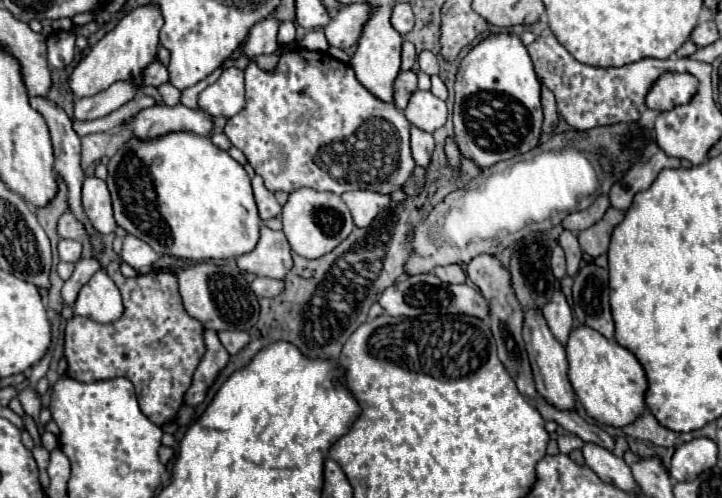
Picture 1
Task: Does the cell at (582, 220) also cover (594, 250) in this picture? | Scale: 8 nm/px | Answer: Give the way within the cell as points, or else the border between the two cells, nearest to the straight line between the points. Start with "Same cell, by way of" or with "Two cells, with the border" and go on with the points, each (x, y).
Two cells, with the border (577, 235), (600, 222), (610, 207)

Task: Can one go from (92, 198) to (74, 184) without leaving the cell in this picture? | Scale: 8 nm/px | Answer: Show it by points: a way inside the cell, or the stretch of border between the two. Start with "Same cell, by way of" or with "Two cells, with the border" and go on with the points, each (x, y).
Two cells, with the border (86, 177), (82, 185), (82, 205), (85, 216), (91, 223), (91, 226), (94, 228), (94, 231)

